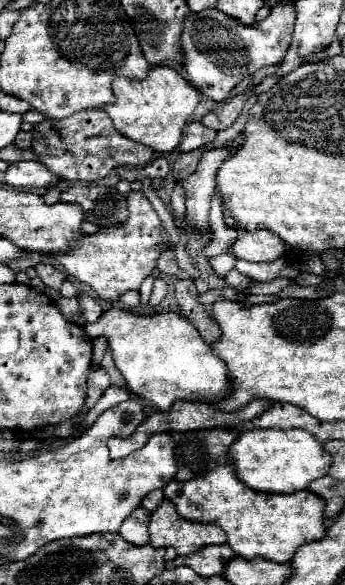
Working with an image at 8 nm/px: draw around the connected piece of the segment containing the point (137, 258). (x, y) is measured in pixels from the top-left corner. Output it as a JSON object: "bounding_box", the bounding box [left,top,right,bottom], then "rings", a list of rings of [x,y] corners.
{"bounding_box":[55,192,167,300],"rings":[[[129,192],[129,220],[119,226],[107,226],[101,228],[99,234],[83,236],[83,240],[71,250],[59,252],[55,258],[67,268],[67,272],[89,284],[101,298],[105,300],[117,300],[129,290],[139,290],[141,282],[153,272],[157,264],[157,244],[167,242],[167,232],[161,226],[161,220],[157,212],[153,210],[151,202],[145,198],[143,192]]]}

